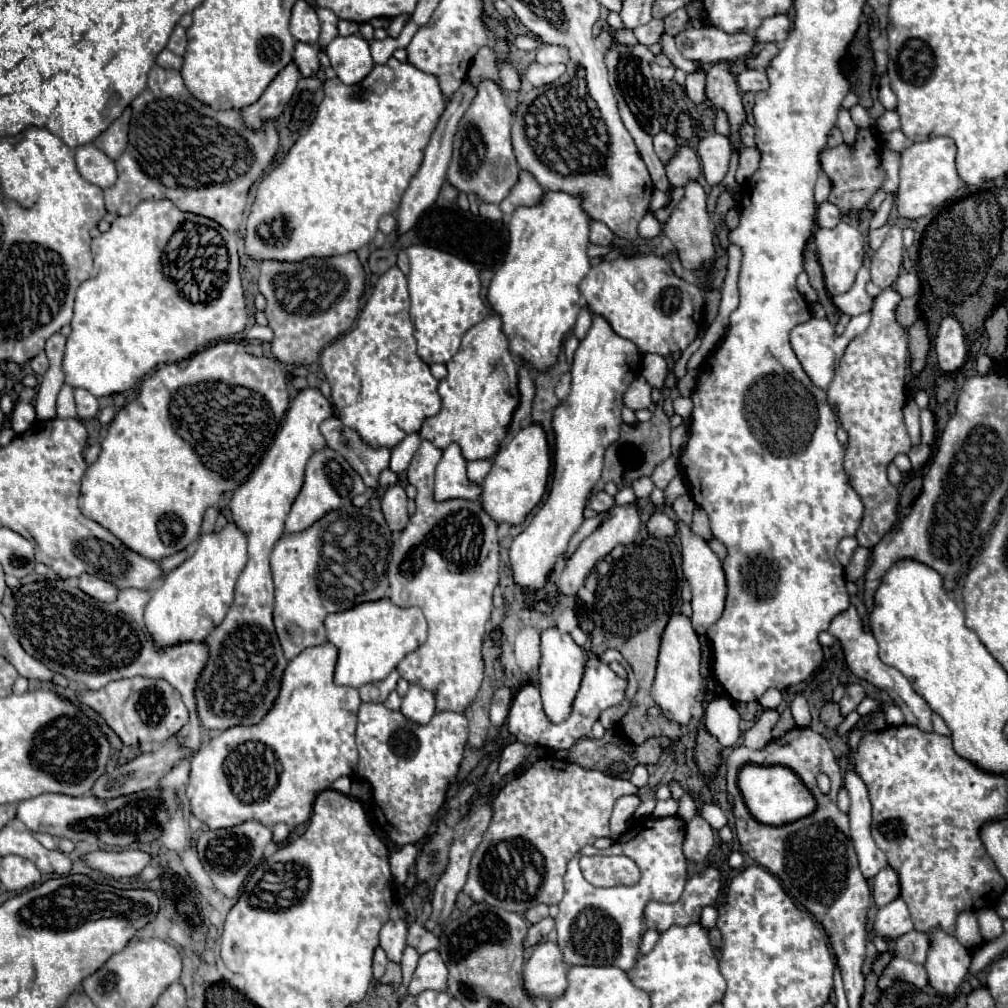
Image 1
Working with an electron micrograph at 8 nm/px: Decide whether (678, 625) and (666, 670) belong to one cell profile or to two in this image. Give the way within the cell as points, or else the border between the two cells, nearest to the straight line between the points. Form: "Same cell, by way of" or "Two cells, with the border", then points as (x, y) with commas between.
Same cell, by way of (682, 648)

